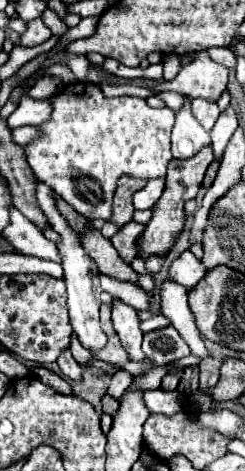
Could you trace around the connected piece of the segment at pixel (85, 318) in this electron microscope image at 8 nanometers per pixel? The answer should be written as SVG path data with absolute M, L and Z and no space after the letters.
M38 181L38 191L36 193L36 203L42 209L42 213L46 215L46 221L50 223L50 227L60 235L60 239L56 241L58 253L62 255L62 269L64 269L64 281L68 287L68 311L70 311L70 325L78 337L78 341L90 349L90 351L98 351L106 345L106 333L100 329L100 319L98 319L98 309L100 309L100 293L102 287L98 283L98 267L96 263L88 257L88 253L82 247L82 239L80 233L74 231L68 223L68 219L58 211L56 207L56 197L54 191L50 191L50 187L46 187L44 183Z

